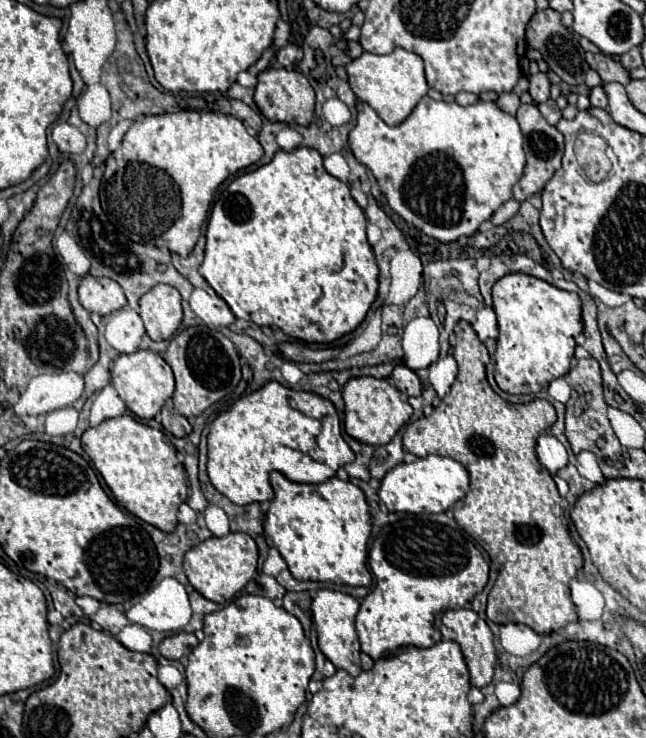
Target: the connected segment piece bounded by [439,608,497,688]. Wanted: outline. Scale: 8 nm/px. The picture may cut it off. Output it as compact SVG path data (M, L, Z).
M449 610L441 617L441 626L439 626L442 638L444 640L453 640L461 646L461 652L465 656L465 664L471 674L471 684L477 688L485 688L491 684L493 678L493 668L495 668L495 646L493 646L493 634L483 618L479 618L473 610Z

